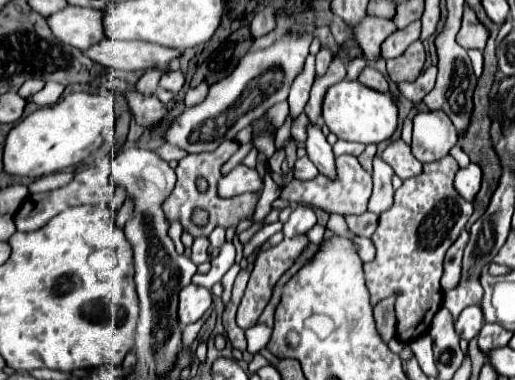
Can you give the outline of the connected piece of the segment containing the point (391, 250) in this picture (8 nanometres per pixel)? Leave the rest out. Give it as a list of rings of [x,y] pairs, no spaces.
[[[452,156],[424,164],[422,174],[404,180],[396,190],[392,208],[380,214],[378,228],[370,238],[376,246],[376,258],[362,266],[370,302],[376,306],[400,290],[402,296],[394,304],[396,338],[400,342],[412,342],[428,332],[434,314],[442,306],[440,276],[444,254],[472,216],[472,204],[452,186],[456,170],[458,164]]]

